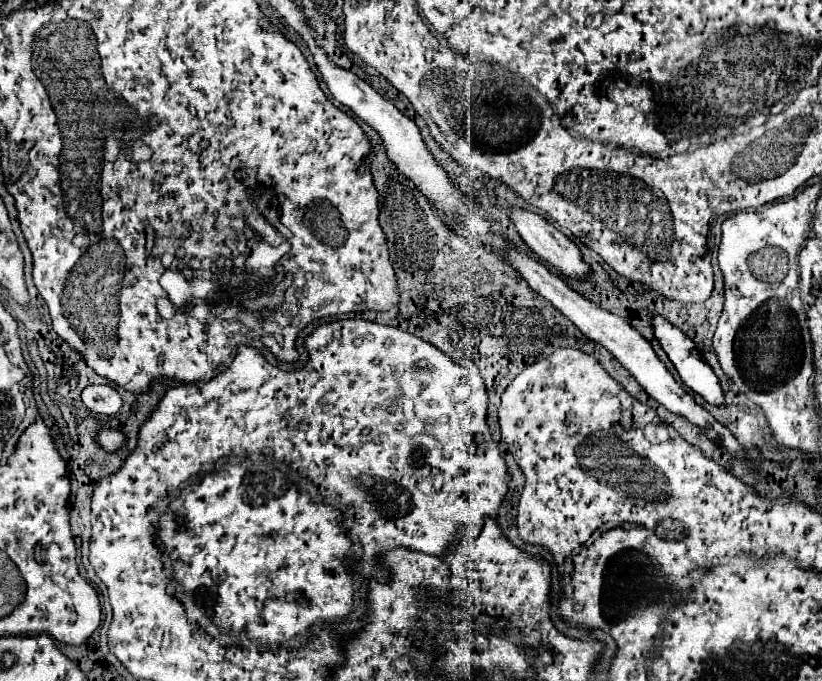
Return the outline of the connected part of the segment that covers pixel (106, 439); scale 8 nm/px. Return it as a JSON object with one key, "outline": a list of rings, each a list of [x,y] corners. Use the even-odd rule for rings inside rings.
{"outline":[[[102,429],[102,431],[98,433],[98,443],[100,443],[108,453],[112,453],[112,451],[116,451],[116,449],[124,443],[124,435],[122,435],[118,429]]]}

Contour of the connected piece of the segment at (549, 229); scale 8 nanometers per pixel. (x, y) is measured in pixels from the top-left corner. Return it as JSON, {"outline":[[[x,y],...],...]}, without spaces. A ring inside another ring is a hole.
{"outline":[[[514,207],[508,211],[508,217],[520,233],[522,241],[536,255],[558,267],[568,277],[584,279],[588,275],[590,267],[582,261],[578,247],[542,215]]]}

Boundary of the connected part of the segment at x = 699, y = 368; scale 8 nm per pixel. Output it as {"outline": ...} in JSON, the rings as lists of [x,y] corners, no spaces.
{"outline":[[[652,315],[652,327],[654,327],[654,337],[658,339],[660,347],[664,349],[664,353],[668,355],[668,359],[672,361],[672,365],[676,367],[680,379],[684,381],[684,385],[688,385],[694,393],[702,395],[708,403],[712,405],[722,405],[724,403],[724,395],[722,395],[722,389],[720,389],[720,383],[714,375],[714,371],[710,369],[710,365],[704,361],[702,353],[696,349],[696,345],[692,343],[692,339],[680,331],[678,327],[674,327],[668,319],[660,317],[660,315]]]}

